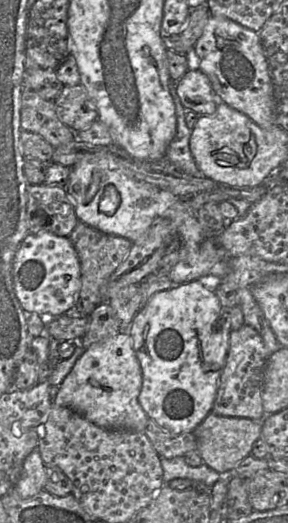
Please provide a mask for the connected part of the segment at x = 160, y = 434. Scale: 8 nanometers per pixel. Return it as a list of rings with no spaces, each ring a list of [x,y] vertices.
[[[151,418],[148,419],[145,434],[160,457],[170,459],[197,450],[194,432],[175,434],[162,428]]]

